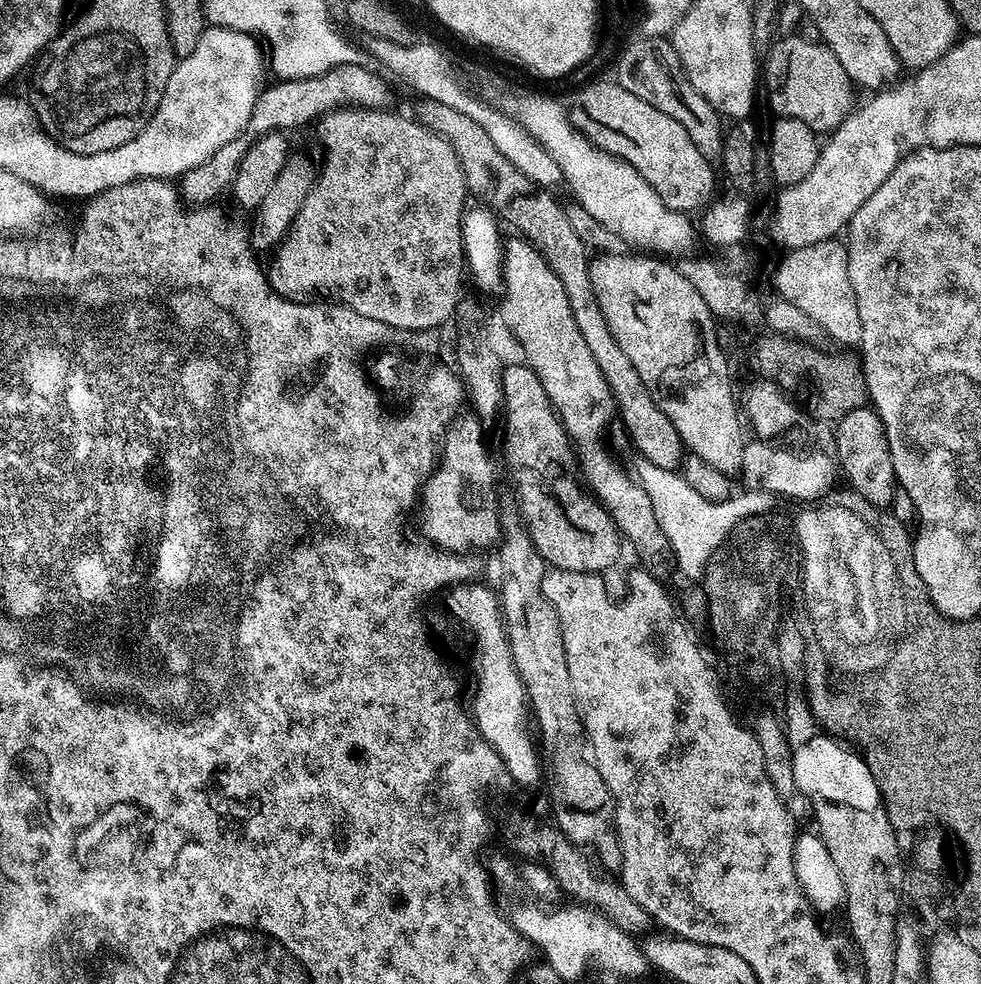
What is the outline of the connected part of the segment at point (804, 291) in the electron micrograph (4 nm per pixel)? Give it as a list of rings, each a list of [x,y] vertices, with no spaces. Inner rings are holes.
[[[839,239],[823,240],[811,246],[793,248],[784,254],[774,272],[777,295],[792,302],[820,324],[825,335],[844,345],[859,347],[862,320],[854,286],[851,285],[847,245]]]

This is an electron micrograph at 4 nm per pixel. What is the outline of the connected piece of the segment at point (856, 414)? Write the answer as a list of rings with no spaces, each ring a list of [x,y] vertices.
[[[863,406],[846,413],[840,420],[835,421],[836,428],[836,452],[834,459],[842,476],[848,479],[848,484],[868,504],[873,504],[876,510],[884,510],[891,505],[894,498],[894,490],[897,487],[894,474],[894,462],[890,458],[890,442],[886,438],[884,423],[878,418],[875,408]]]

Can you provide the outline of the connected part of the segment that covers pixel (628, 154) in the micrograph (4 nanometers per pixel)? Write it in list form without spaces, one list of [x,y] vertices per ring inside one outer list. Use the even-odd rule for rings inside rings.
[[[615,79],[600,80],[597,84],[588,84],[572,100],[570,106],[572,127],[584,135],[595,148],[600,148],[634,168],[657,191],[662,202],[672,211],[687,214],[699,213],[713,199],[716,188],[716,176],[712,173],[709,157],[700,153],[698,146],[690,142],[690,134],[679,122],[674,122],[670,114],[662,114],[658,106],[650,106],[638,94],[630,94]]]

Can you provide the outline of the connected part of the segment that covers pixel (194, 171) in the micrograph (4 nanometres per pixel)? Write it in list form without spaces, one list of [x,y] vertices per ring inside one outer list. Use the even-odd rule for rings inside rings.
[[[338,66],[320,76],[311,76],[305,80],[281,80],[270,88],[265,87],[254,102],[254,110],[250,114],[250,122],[246,122],[243,132],[239,132],[226,146],[218,146],[206,162],[194,166],[178,180],[178,192],[183,203],[188,206],[208,206],[220,195],[227,193],[232,187],[232,179],[236,177],[238,166],[252,142],[271,132],[300,128],[303,124],[311,125],[320,119],[325,112],[337,111],[341,106],[355,106],[365,110],[375,109],[388,96],[388,88],[377,73],[360,66]]]

